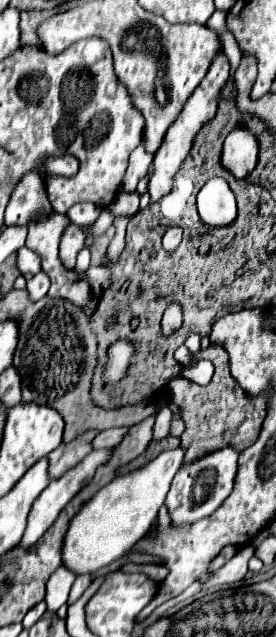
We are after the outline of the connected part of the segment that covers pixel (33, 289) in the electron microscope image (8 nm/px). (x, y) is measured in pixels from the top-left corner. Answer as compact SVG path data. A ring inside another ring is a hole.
M43 272L27 280L27 292L31 300L41 300L47 294L47 290L49 290L49 278Z

